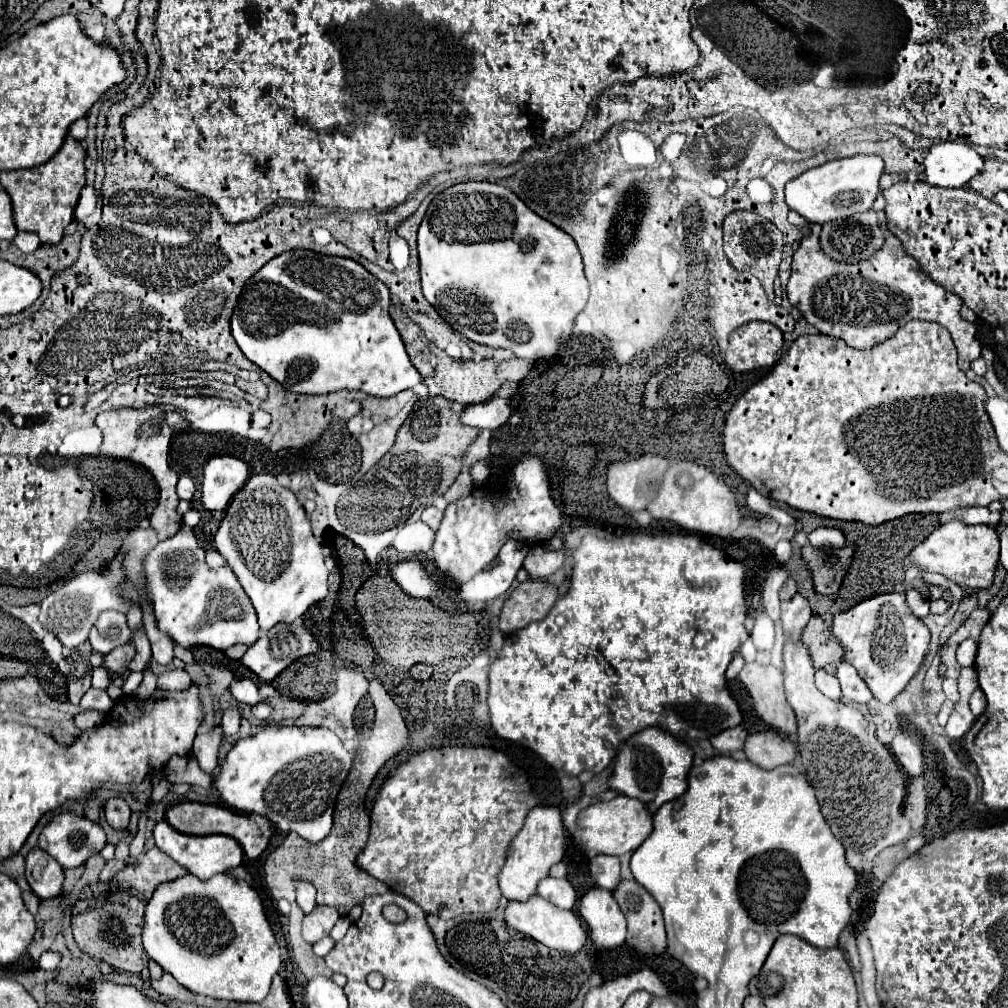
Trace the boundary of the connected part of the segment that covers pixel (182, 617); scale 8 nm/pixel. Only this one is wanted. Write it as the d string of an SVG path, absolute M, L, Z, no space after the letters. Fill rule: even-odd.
M182 526L178 530L178 534L158 542L154 546L154 550L146 556L144 570L146 570L146 588L148 588L148 594L152 596L158 628L162 632L166 632L172 640L182 644L184 648L190 650L192 646L204 644L204 646L212 646L218 650L226 650L238 642L254 644L258 640L260 628L258 628L258 618L256 618L256 612L254 612L250 598L246 596L238 578L234 576L234 572L230 572L228 566L218 568L218 570L206 568L204 550L196 542L192 528Z

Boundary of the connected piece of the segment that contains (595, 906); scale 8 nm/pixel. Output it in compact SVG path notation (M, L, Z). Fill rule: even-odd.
M590 888L582 898L580 898L580 906L578 912L582 916L582 920L588 924L590 928L590 938L594 944L602 946L602 948L618 948L624 944L626 940L626 918L618 906L618 902L614 900L614 892L606 890L606 888Z

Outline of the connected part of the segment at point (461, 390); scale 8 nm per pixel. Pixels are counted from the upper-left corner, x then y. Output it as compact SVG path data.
M394 304L390 308L390 316L404 340L406 352L414 364L414 368L420 372L422 382L428 386L428 392L438 392L448 400L460 402L460 404L478 404L488 400L506 380L516 380L518 378L518 368L514 368L514 362L496 362L496 360L454 360L450 358L444 350L440 350L434 342L426 340L424 332L420 326L416 326L406 312L402 312L398 308L398 304Z

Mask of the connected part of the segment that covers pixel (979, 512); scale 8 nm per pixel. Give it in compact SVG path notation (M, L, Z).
M972 507L962 510L962 522L966 524L986 524L996 526L1001 521L1001 512L991 512L987 507Z

